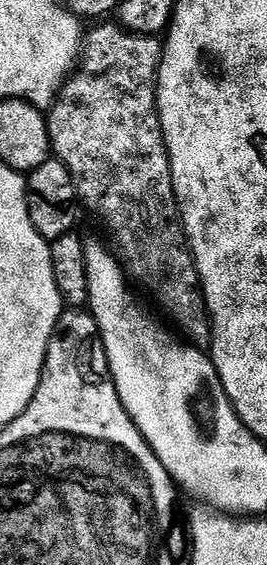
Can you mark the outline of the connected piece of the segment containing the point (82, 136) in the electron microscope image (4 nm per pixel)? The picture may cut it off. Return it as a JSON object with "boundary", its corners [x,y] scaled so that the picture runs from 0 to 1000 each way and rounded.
{"boundary":[[[416,37],[345,46],[356,50],[330,62],[322,57],[288,117],[172,198],[191,264],[202,280],[258,299],[300,361],[322,372],[330,366],[356,379],[360,391],[401,407],[416,421],[412,442],[472,492],[494,503],[524,501],[596,535],[599,547],[670,577],[689,593],[674,595],[712,612],[775,618],[790,611],[790,556],[775,552],[760,508],[745,503],[745,478],[685,405],[685,384],[670,379],[670,359],[648,335],[625,251],[596,212],[596,115],[610,110],[614,78],[592,67],[517,62],[442,39],[401,39]]]}

